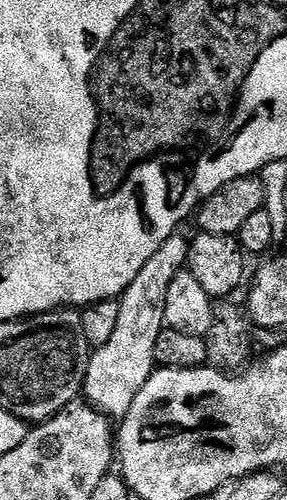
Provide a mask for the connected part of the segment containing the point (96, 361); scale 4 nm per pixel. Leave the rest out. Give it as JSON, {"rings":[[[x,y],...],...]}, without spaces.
{"rings":[[[178,233],[171,236],[143,265],[139,271],[139,277],[131,283],[125,294],[120,296],[119,302],[119,329],[107,345],[96,348],[90,354],[89,368],[85,378],[84,398],[92,403],[98,411],[104,415],[120,421],[131,409],[139,389],[153,375],[155,364],[155,349],[165,326],[165,306],[167,305],[167,291],[171,289],[171,283],[175,281],[177,272],[186,270],[189,261],[190,240],[184,239],[184,234]]]}

